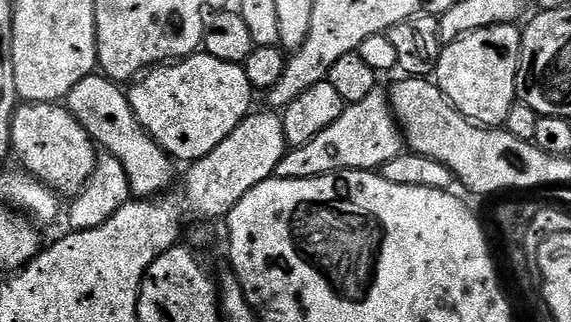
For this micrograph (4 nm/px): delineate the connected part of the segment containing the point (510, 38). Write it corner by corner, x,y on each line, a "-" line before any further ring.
499,23
464,35
441,50
434,82
455,111
461,111
472,122
489,129
504,124
510,109
518,101
516,82
520,68
521,34
519,26

